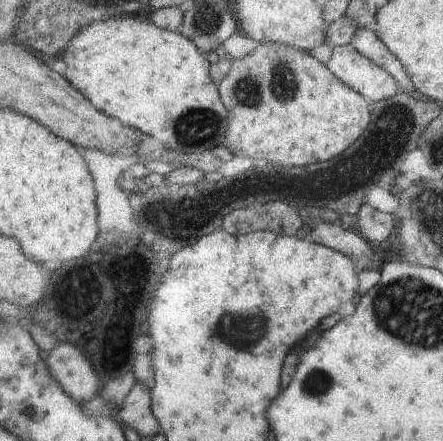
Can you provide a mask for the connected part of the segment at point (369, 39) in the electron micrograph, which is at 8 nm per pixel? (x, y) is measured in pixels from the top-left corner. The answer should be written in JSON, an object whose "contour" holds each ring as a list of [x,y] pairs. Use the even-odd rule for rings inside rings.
{"contour":[[[362,27],[358,28],[353,33],[349,43],[364,57],[387,70],[404,92],[415,95],[414,86],[407,71],[404,71],[396,56],[370,30]]]}

